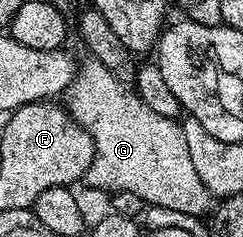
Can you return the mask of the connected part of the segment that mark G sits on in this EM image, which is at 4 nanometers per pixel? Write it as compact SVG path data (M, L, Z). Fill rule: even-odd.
M92 56L76 67L73 82L63 93L63 105L71 117L81 125L81 129L93 141L93 159L85 172L84 185L94 186L97 190L108 192L135 192L150 207L162 206L177 214L205 214L211 210L211 195L191 164L190 153L184 140L184 133L174 119L159 116L143 104L140 96L126 83L121 82L99 60Z

